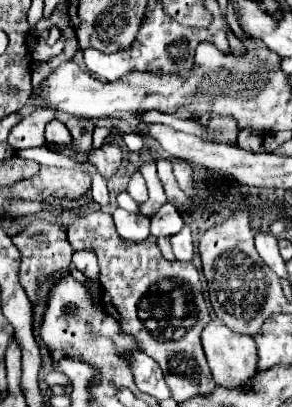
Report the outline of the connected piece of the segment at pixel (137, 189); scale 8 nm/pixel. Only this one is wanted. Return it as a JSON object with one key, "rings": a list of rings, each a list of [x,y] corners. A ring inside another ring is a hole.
{"rings":[[[135,171],[129,179],[127,185],[127,193],[137,201],[137,203],[145,203],[147,201],[147,187],[145,187],[145,179],[139,171]]]}

